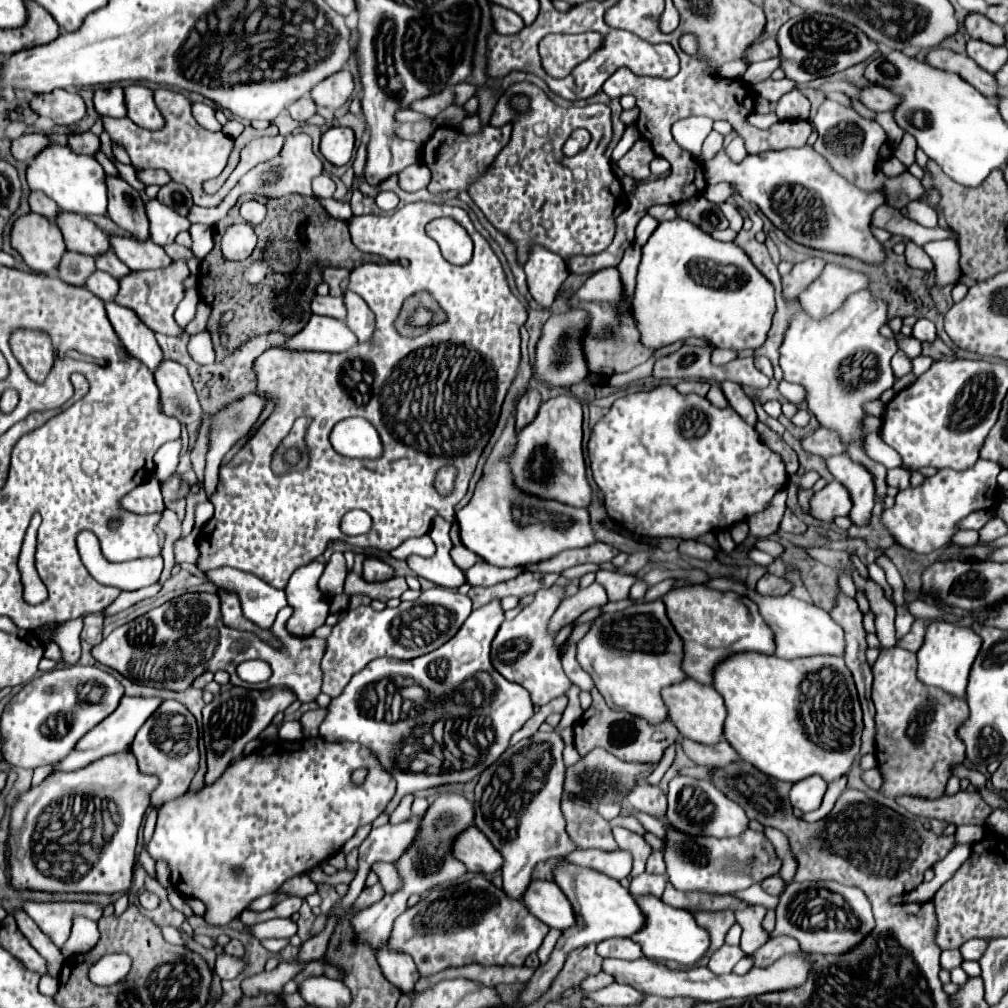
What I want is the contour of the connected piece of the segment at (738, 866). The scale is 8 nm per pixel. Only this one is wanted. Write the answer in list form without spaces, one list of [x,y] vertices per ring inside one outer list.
[[[667,826],[665,836],[665,862],[667,876],[679,890],[703,890],[711,894],[729,894],[737,890],[745,890],[755,882],[763,882],[769,876],[775,876],[781,868],[781,860],[775,854],[773,844],[767,836],[747,830],[737,838],[715,840],[709,836],[683,836],[681,832],[673,832]]]

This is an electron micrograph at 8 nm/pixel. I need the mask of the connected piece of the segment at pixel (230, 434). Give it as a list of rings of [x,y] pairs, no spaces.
[[[253,392],[231,406],[223,408],[215,418],[213,418],[213,430],[211,430],[211,448],[207,452],[207,468],[205,468],[205,494],[211,498],[211,494],[217,490],[219,484],[219,466],[227,450],[243,438],[249,428],[255,424],[263,410],[265,400]]]

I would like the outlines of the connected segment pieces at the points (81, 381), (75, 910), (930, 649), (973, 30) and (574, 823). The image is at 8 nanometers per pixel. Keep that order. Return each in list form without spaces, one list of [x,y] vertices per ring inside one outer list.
[[[73,374],[73,376],[71,376],[71,382],[73,382],[73,386],[75,386],[75,394],[73,394],[73,398],[71,398],[69,402],[75,404],[77,400],[81,400],[81,398],[89,392],[89,382],[87,382],[87,378],[85,378],[83,374]]]
[[[27,902],[25,912],[35,920],[35,924],[61,948],[71,932],[73,920],[77,916],[87,916],[89,920],[99,920],[103,908],[97,904],[79,904],[79,902]]]
[[[931,622],[927,624],[925,630],[925,640],[923,646],[917,652],[917,678],[923,684],[943,688],[945,692],[951,692],[953,696],[963,698],[965,686],[967,686],[967,676],[971,670],[971,664],[981,648],[981,638],[971,630],[963,626],[955,626],[949,622]]]
[[[975,12],[967,14],[965,16],[965,30],[969,32],[971,38],[977,38],[977,40],[983,40],[983,42],[989,42],[995,46],[1001,46],[1005,42],[1003,28],[999,28],[995,22],[985,18],[983,14],[975,14]]]
[[[563,796],[561,812],[567,820],[567,834],[579,848],[603,848],[603,850],[617,848],[615,838],[611,836],[609,822],[603,820],[597,814],[597,810]]]

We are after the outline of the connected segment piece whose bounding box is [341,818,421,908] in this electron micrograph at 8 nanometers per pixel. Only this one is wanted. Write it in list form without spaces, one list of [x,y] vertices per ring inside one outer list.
[[[409,818],[401,824],[385,824],[381,828],[373,828],[371,834],[365,838],[365,842],[359,846],[359,870],[355,880],[351,882],[351,888],[345,898],[341,898],[341,906],[349,906],[357,900],[361,890],[365,888],[365,878],[369,874],[369,868],[375,862],[397,862],[399,856],[403,856],[409,846],[417,838],[421,818]]]

